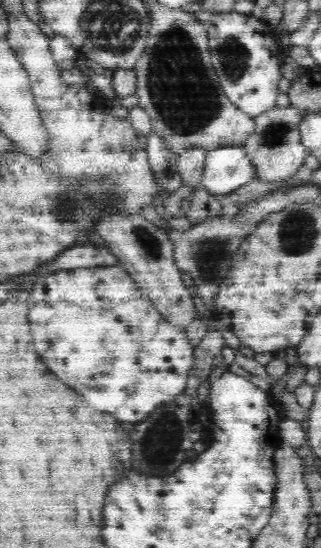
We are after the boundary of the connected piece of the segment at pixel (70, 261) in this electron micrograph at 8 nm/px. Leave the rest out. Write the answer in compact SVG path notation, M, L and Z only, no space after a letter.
M96 245L72 246L66 250L58 262L46 262L46 266L40 266L40 270L70 270L70 268L94 268L118 266L117 257L112 256L107 247L96 247Z

